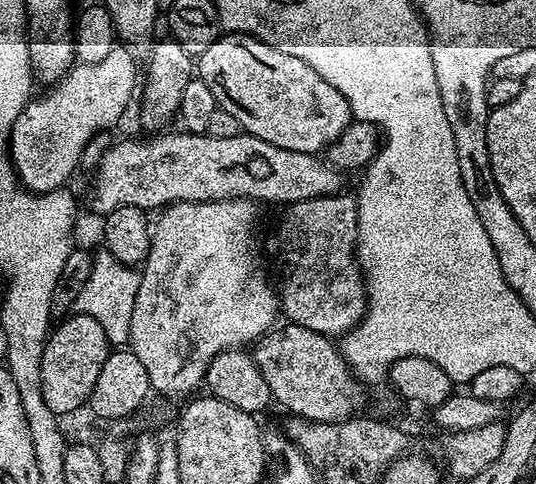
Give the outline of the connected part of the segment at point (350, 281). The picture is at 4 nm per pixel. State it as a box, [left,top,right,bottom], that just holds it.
[278,192,366,340]

